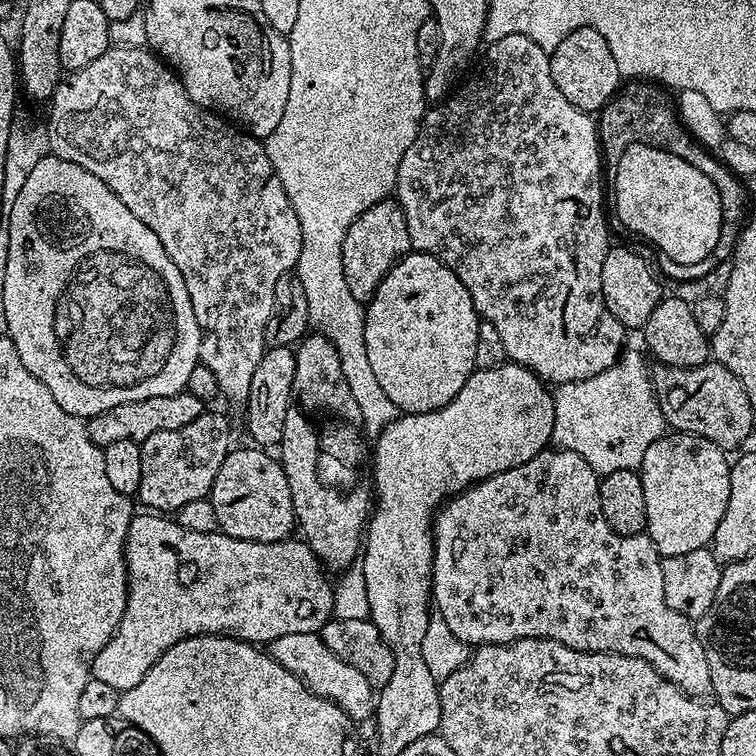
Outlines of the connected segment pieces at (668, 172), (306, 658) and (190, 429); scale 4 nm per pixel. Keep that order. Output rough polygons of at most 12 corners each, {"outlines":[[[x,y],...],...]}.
{"outlines":[[[649,144],[618,158],[616,216],[676,264],[724,221],[702,170]],[[319,632],[274,638],[270,654],[353,722],[378,696]],[[205,410],[140,444],[138,500],[175,514],[211,493],[228,420]]]}

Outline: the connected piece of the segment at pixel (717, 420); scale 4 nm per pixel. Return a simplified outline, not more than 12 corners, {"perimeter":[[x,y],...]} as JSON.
{"perimeter":[[657,363],[669,429],[745,447],[754,413],[726,366]]}

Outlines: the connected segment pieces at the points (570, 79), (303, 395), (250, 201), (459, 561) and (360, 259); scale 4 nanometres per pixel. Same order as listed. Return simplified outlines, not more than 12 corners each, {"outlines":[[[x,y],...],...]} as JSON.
{"outlines":[[[593,28],[566,34],[549,55],[566,102],[599,113],[622,77]],[[295,345],[278,445],[299,535],[357,563],[374,485],[338,350]],[[147,47],[54,90],[55,155],[142,218],[247,401],[302,226],[263,143]],[[565,448],[435,513],[466,646],[553,640],[712,692],[647,534]],[[389,198],[346,230],[342,274],[371,300],[411,251],[399,202]]]}

